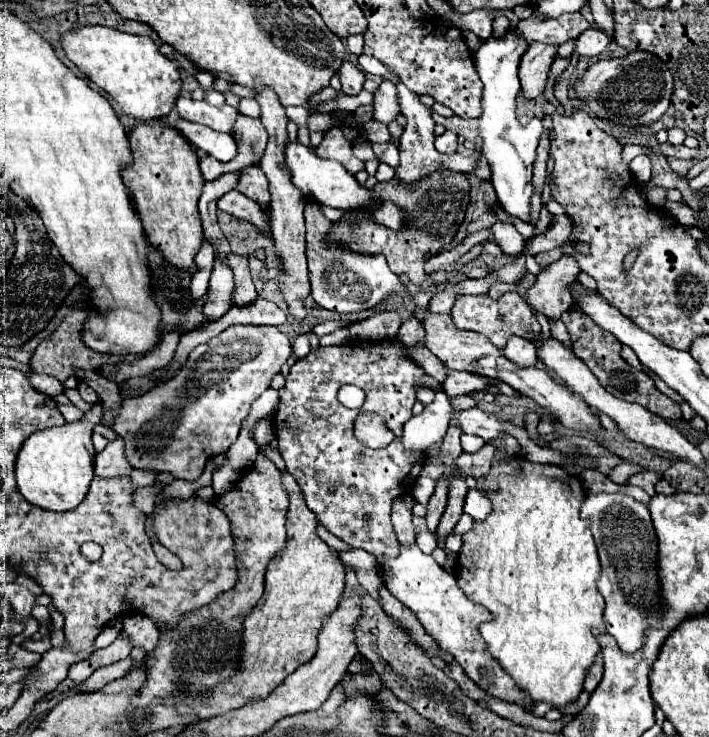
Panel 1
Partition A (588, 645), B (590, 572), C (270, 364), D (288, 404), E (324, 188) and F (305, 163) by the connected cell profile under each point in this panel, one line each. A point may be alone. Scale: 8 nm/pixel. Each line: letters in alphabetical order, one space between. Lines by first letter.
A B
C
D
E F

